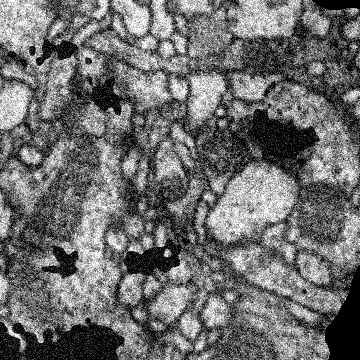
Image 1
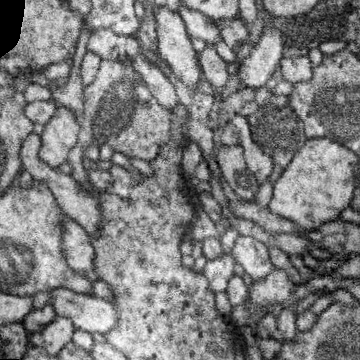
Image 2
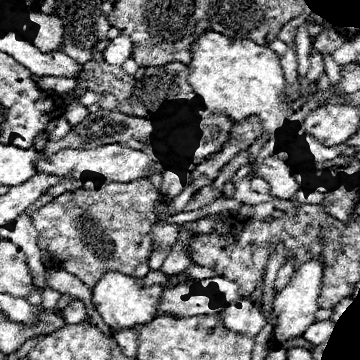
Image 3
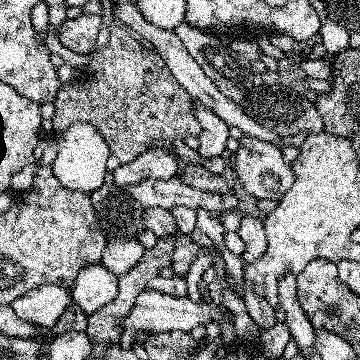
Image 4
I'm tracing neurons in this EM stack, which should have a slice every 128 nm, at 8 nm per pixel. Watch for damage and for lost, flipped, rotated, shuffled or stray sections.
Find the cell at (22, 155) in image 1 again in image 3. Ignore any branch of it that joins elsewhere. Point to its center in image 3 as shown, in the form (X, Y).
(179, 260)

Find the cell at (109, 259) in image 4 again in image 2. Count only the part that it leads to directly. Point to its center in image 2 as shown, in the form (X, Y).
(76, 204)

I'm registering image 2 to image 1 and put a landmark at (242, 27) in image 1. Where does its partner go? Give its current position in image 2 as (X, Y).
(271, 6)

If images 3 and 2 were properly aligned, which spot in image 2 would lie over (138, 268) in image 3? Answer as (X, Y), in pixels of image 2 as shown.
(101, 155)

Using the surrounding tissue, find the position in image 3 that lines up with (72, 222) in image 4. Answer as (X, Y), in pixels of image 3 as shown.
(187, 328)

